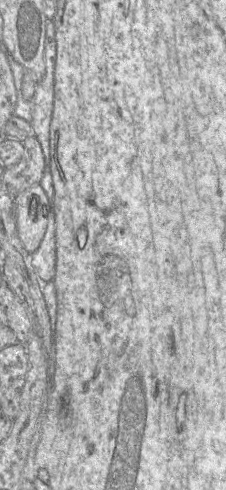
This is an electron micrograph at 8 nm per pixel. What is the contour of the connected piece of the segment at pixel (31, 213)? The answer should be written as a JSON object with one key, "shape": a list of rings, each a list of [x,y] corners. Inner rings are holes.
{"shape":[[[33,185],[16,198],[16,221],[18,236],[29,253],[39,247],[48,224],[50,203],[43,188]]]}

